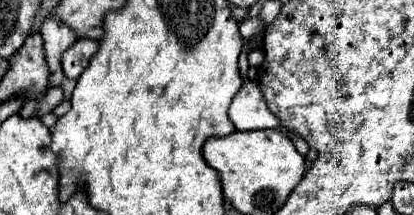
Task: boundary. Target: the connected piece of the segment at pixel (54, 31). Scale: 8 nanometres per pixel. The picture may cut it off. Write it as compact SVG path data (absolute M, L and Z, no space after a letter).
M54 17L44 19L40 33L44 37L46 61L50 67L50 87L54 87L54 85L60 85L64 79L64 73L60 67L62 53L68 47L72 47L78 37L74 35L74 31L70 31L70 27L66 27L66 23L58 23L58 19L54 19Z

